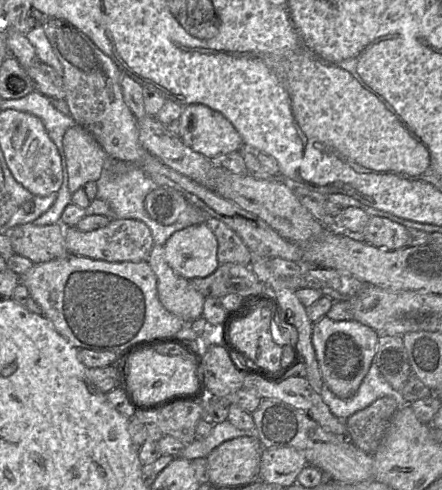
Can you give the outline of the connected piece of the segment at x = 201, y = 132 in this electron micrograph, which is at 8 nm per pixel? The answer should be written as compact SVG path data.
M204 104L184 106L179 137L186 146L212 161L244 147L243 139L232 123Z

